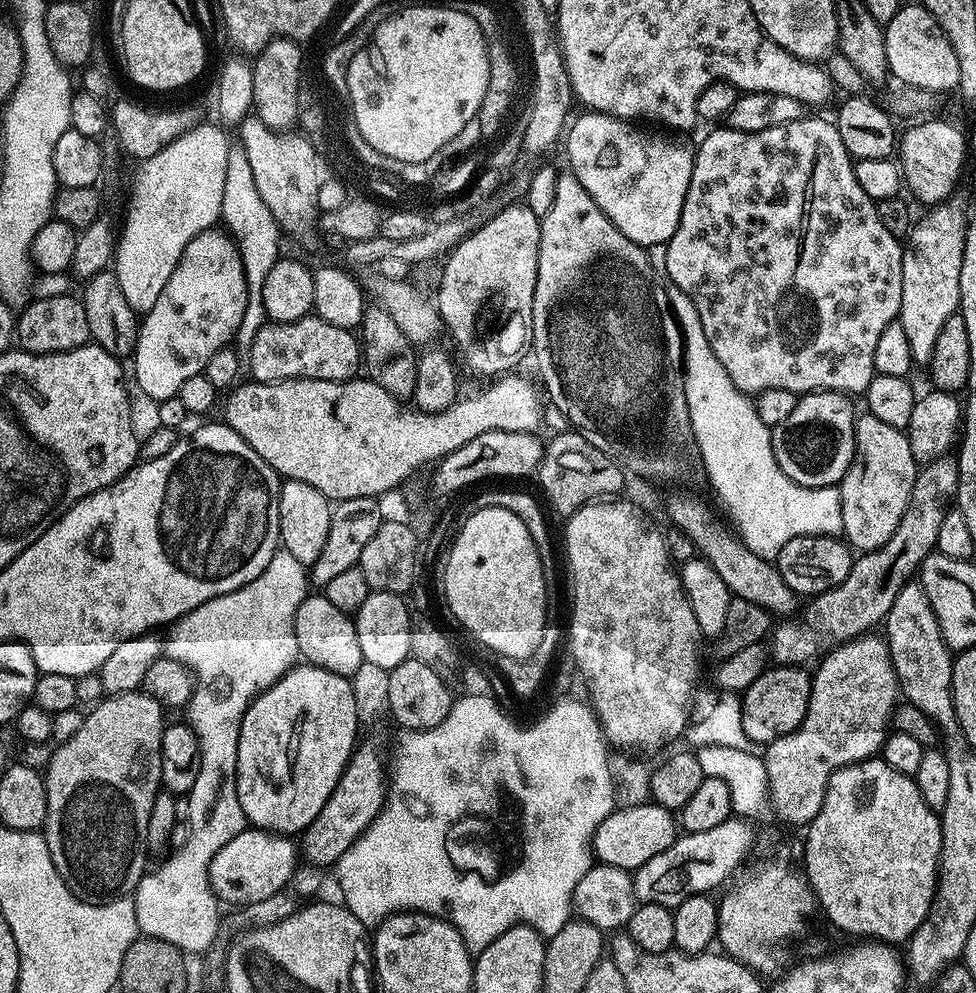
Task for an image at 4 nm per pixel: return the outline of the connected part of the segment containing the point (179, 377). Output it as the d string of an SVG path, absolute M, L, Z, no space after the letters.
M216 226L195 236L186 246L186 250L182 250L182 258L178 266L174 266L170 282L166 282L162 294L158 294L154 310L143 313L139 321L140 333L136 339L134 353L137 386L152 399L152 402L168 400L171 396L177 395L182 382L186 382L186 378L201 375L214 350L225 347L231 341L228 339L239 333L242 314L246 314L247 301L246 274L235 240L227 231Z

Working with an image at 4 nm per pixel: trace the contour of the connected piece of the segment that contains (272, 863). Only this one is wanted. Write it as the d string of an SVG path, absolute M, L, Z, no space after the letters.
M249 827L230 838L230 842L226 842L226 846L222 846L218 854L214 854L214 862L210 862L208 867L208 877L217 901L225 905L243 906L262 902L262 898L270 898L270 894L285 891L297 863L298 848L289 837Z

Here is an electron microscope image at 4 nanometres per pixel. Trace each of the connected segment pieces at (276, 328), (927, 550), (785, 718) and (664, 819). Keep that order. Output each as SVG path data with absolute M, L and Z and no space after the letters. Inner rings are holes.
M309 314L300 320L278 324L265 322L246 352L246 368L252 371L251 379L261 384L277 384L279 380L350 380L357 375L362 364L362 345L349 329L330 326L320 316Z
M951 455L939 456L936 460L931 460L929 464L923 465L916 473L914 490L910 494L910 502L906 506L906 514L902 514L902 522L898 522L898 530L878 550L865 552L857 555L852 562L850 574L837 586L819 596L811 597L812 616L816 620L824 620L824 628L833 636L833 641L847 642L854 640L873 631L875 626L883 625L888 618L890 606L894 606L894 598L898 598L898 590L909 583L917 575L920 563L928 556L932 555L936 543L938 542L938 529L942 527L942 518L953 507L956 491L958 490L958 466Z
M769 666L742 693L742 727L746 732L746 737L752 739L756 746L767 746L778 738L790 734L802 722L802 718L806 718L806 710L812 693L812 676L804 673L804 670L800 666Z
M647 802L619 808L610 813L592 836L592 850L595 859L601 864L635 870L650 862L654 854L662 854L662 850L666 850L676 841L677 835L677 817L660 804Z

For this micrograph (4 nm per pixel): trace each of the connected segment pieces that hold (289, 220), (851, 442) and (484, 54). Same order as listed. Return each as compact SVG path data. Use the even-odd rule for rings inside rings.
M255 114L249 115L238 125L238 142L250 158L250 170L254 173L254 186L262 194L262 202L279 222L281 229L296 240L312 240L316 236L318 217L318 190L330 179L328 164L316 153L317 145L311 144L303 135L288 136L287 131L273 132Z
M810 392L797 399L794 410L780 424L772 428L772 449L778 466L794 482L807 488L831 488L839 485L846 470L852 465L856 453L856 417L857 409L852 409L852 404L843 392Z
M422 2L416 6L416 13L405 16L393 15L388 23L378 26L368 45L358 50L358 54L354 54L348 67L349 96L358 130L362 132L366 142L370 142L374 150L378 150L378 154L386 154L386 158L398 158L398 162L426 162L430 154L442 150L442 146L446 146L446 142L450 142L450 138L454 138L454 134L458 134L458 130L462 130L462 126L466 126L482 106L482 94L486 94L486 82L490 78L488 41L484 39L484 28L477 17L476 21L470 13L459 12L456 8L435 8L432 4L426 6Z

